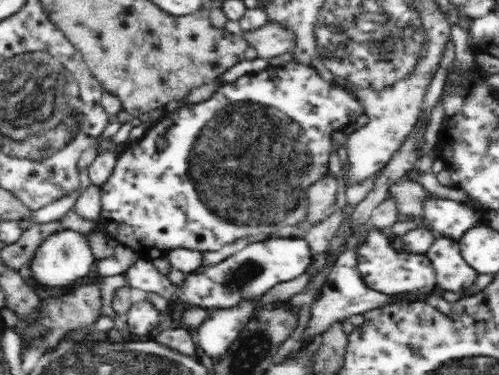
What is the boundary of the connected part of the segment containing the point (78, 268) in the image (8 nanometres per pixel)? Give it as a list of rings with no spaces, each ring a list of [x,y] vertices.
[[[71,229],[61,230],[49,235],[36,250],[30,262],[31,272],[33,272],[31,280],[37,285],[65,290],[65,286],[73,284],[75,280],[87,277],[95,259],[85,234]]]

